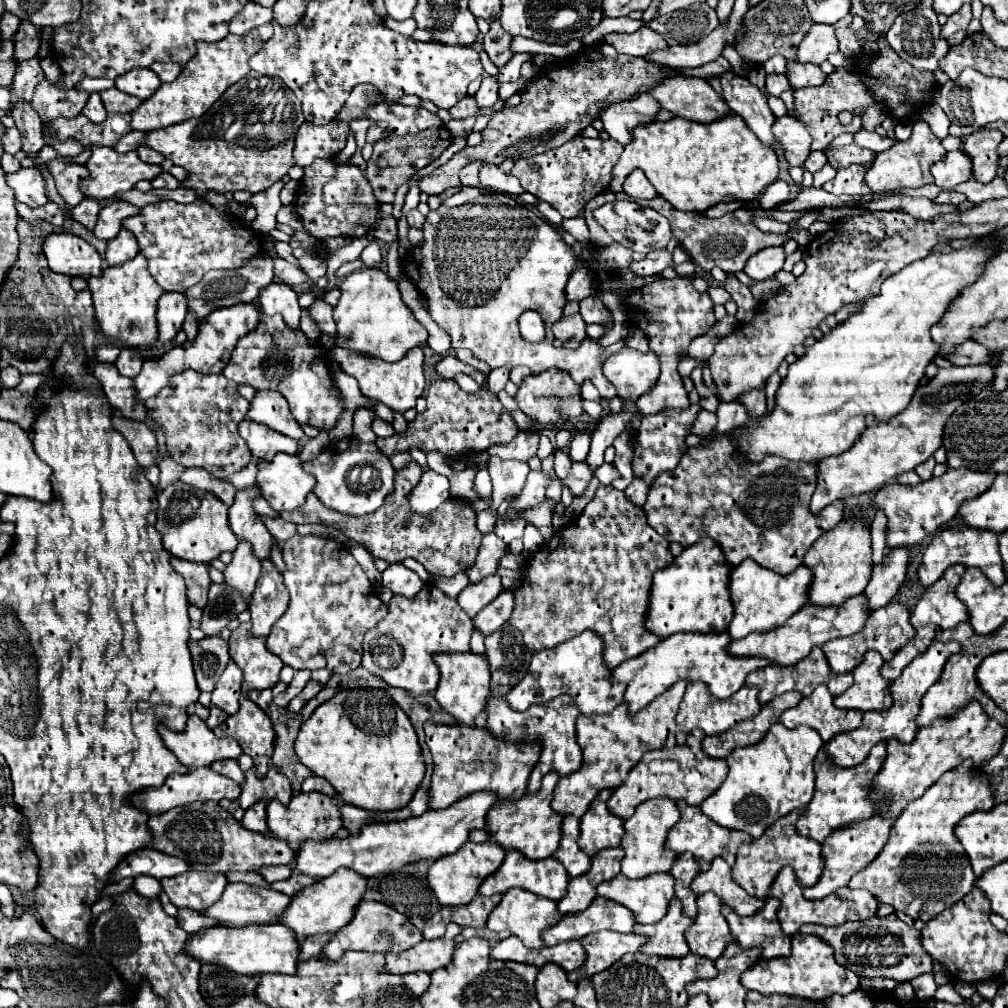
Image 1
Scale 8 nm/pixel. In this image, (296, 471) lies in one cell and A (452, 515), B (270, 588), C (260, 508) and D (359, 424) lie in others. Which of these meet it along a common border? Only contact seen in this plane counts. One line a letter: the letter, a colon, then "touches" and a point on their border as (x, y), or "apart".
A: touches (297, 507)
B: apart
C: touches (269, 505)
D: apart

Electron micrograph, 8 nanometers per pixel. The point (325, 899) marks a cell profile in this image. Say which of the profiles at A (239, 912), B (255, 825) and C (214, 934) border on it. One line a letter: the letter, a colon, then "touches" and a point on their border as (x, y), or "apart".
A: touches (285, 909)
B: apart
C: touches (291, 930)

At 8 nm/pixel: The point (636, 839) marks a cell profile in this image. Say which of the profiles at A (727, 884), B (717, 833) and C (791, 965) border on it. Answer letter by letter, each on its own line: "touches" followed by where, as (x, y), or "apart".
A: apart
B: touches (670, 828)
C: apart

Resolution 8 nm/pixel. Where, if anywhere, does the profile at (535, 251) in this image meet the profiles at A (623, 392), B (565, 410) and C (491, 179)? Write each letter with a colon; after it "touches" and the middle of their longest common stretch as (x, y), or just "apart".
A: touches (608, 381)
B: touches (571, 377)
C: touches (497, 192)

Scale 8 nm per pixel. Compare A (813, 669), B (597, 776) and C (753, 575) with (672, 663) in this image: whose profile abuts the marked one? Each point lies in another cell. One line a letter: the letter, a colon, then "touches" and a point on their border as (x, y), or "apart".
A: touches (755, 670)
B: touches (654, 698)
C: touches (730, 636)

